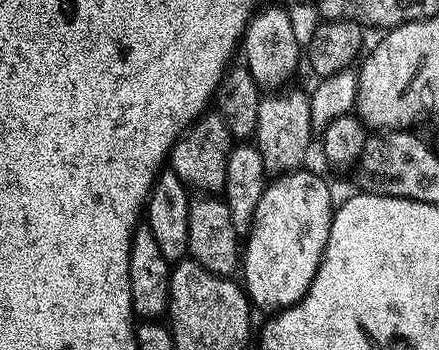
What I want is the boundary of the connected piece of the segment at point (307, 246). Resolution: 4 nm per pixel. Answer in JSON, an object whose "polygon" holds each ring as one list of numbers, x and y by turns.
{"polygon":[[299,169,297,171,292,171,289,173,282,173,277,176,278,179,275,181,267,182,264,193,260,197,260,205,256,205,256,213,254,214,254,221,250,225,248,232,248,238,250,240,245,240,244,243,244,254,240,259,240,271,244,276,246,274,246,283,244,282,244,290,253,306,267,307,270,313,277,312,283,307,291,307,293,303,299,303,302,298,308,293,308,289,312,285,312,281,316,277,316,273,320,269,322,264,322,258,324,257,324,249,328,245,328,233,330,232,330,226,334,220,334,212,336,210,335,200,330,200,330,187,321,179,318,175,313,175,312,172,306,171,307,169]]}

